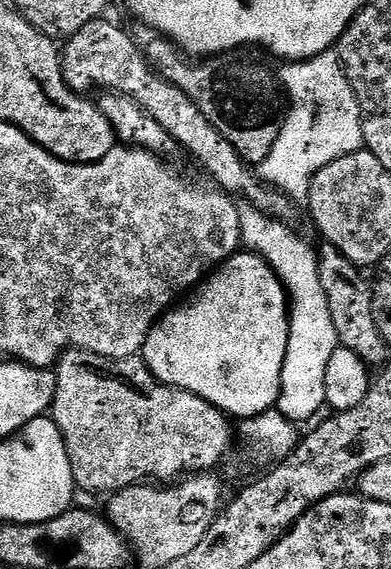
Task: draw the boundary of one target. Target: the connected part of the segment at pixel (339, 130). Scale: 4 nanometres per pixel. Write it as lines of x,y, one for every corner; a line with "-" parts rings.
331,50
320,54
319,56
313,56
310,60
299,60
297,62
290,62
285,65
286,69
280,72
280,80
284,85
285,95
288,97
288,111
285,113
282,121
282,129
280,130
280,138
276,138
276,146
272,146
272,154
268,154
268,158
263,164
257,165
256,171
259,176
268,184
273,184
274,187
280,189
281,192
285,192
291,200
295,202
302,202
310,195
310,187
312,186
312,178
319,172
324,166
328,166
328,162
332,162
336,158
344,158
344,154
352,154
353,152
361,152
364,148
364,141
362,139
362,111
360,106
356,102
356,94
352,90
352,86
348,82
348,78
344,74
341,62
338,61
337,51

